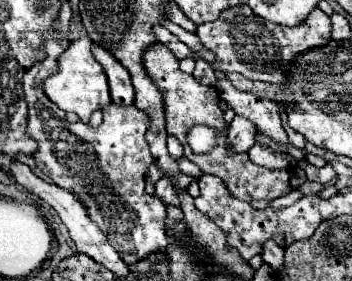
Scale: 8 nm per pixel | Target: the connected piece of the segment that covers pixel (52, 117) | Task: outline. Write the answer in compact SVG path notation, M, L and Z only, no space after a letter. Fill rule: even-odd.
M56 22L52 40L48 40L50 44L46 60L34 64L24 74L24 94L28 102L26 132L38 140L38 152L34 154L34 160L56 186L80 198L90 220L108 236L108 242L116 248L116 252L120 252L120 258L126 264L134 264L154 250L164 250L168 244L168 234L164 230L166 206L144 190L144 178L148 166L152 164L152 156L144 140L148 118L136 106L108 104L108 108L104 108L104 122L98 128L92 128L84 122L78 122L78 126L68 124L64 110L60 110L44 94L44 88L40 88L44 78L54 72L56 60L64 52L64 48L58 44L58 38L60 30Z

